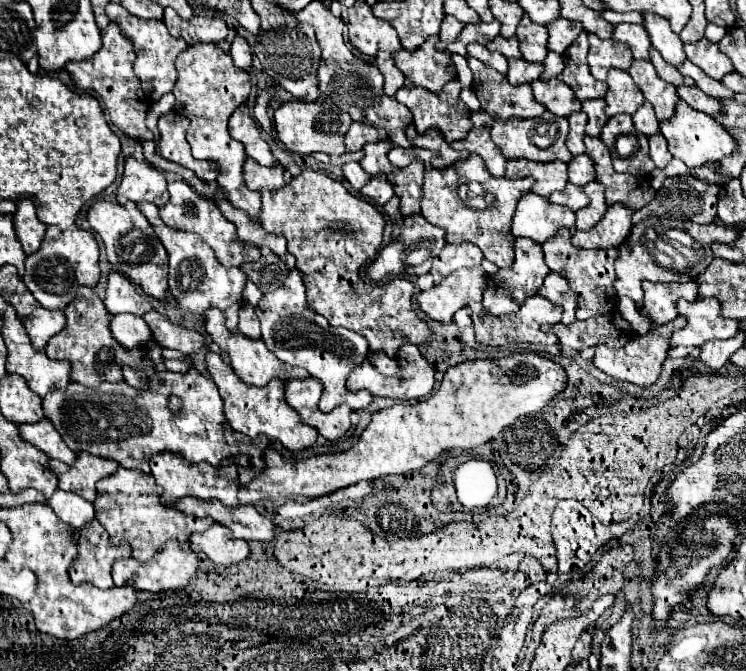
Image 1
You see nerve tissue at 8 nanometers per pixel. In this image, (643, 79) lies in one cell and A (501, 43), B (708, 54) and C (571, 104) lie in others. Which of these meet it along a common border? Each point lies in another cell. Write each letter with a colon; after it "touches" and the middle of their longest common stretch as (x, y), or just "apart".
A: apart
B: apart
C: apart

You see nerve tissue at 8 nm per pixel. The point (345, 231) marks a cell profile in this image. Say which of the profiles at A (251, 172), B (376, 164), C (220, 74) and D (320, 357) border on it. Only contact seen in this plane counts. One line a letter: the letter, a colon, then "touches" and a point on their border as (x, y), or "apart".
A: touches (274, 189)
B: apart
C: touches (260, 205)
D: touches (325, 317)

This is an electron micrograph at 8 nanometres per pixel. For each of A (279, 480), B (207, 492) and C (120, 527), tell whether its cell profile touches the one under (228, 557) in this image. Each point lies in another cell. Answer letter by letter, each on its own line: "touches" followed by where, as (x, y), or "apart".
A: apart
B: apart
C: touches (200, 531)

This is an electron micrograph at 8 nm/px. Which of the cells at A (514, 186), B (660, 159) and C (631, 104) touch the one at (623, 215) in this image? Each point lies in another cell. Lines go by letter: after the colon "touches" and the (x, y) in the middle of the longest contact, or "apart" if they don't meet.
A: apart
B: apart
C: apart

